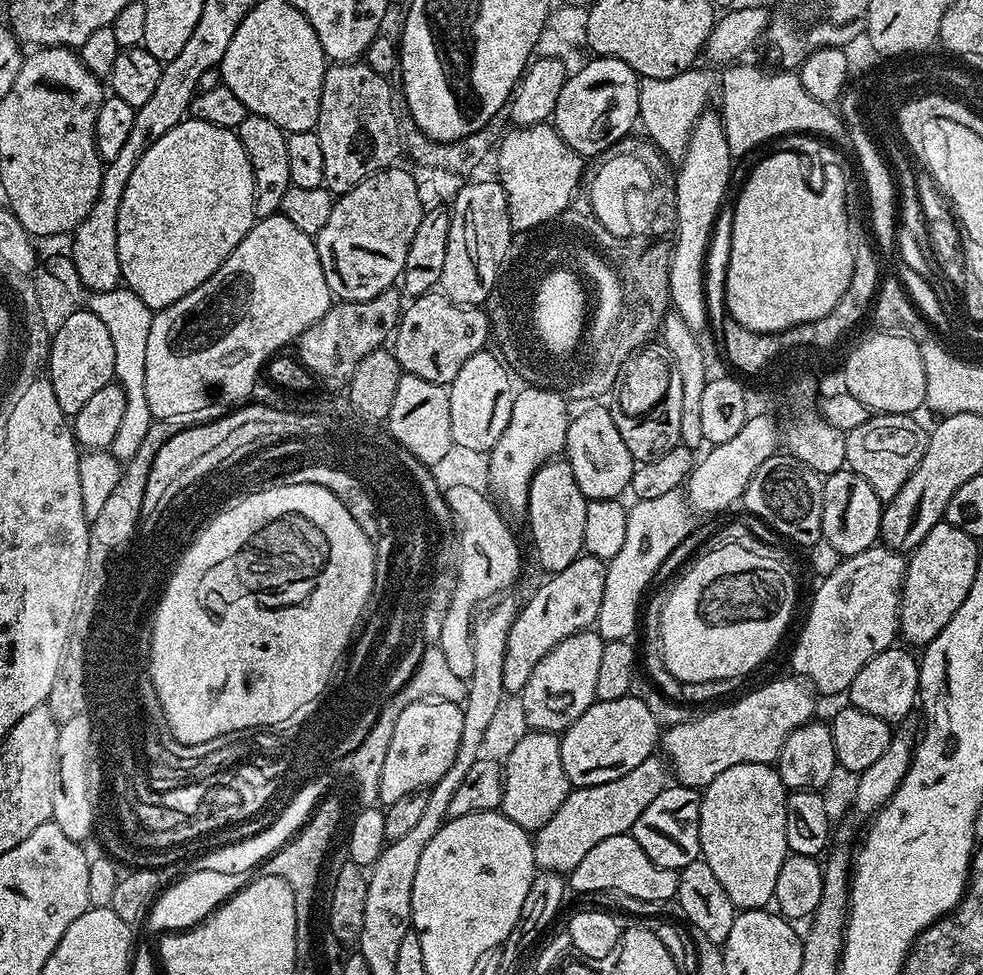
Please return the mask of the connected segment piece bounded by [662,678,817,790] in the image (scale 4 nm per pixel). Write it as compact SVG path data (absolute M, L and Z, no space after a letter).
M791 678L792 680L772 680L769 684L764 684L761 688L756 688L753 692L748 692L745 696L737 695L735 699L731 702L721 703L719 706L713 707L711 710L713 712L708 712L705 716L700 716L697 720L688 720L685 724L676 724L672 729L669 730L668 733L663 733L662 736L662 752L664 748L663 755L665 757L672 756L672 764L670 760L670 772L673 777L676 776L681 785L686 788L695 788L697 790L703 790L708 787L708 784L714 779L718 778L718 774L722 774L722 770L730 770L730 766L738 766L739 764L771 764L775 765L780 758L780 751L782 750L782 746L786 742L786 738L790 735L794 730L798 730L798 726L802 726L803 724L809 723L813 719L812 716L816 712L816 700L817 697L814 695L813 689L809 687L805 681L799 678Z

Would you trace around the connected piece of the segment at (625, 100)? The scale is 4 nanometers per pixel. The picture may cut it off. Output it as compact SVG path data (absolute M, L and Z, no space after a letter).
M596 56L589 64L581 63L577 72L569 75L568 81L562 86L562 94L558 94L558 102L552 111L551 123L556 133L565 140L581 157L591 158L604 152L614 142L623 140L625 136L637 127L640 107L638 106L638 90L641 77L637 76L626 62L622 62L613 56Z

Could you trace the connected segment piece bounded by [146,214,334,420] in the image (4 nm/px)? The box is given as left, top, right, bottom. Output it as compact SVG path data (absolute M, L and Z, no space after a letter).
M277 214L257 219L246 234L246 238L242 238L242 242L238 242L238 246L234 246L232 253L224 259L222 266L218 266L218 270L213 276L206 278L206 282L202 282L202 286L190 290L190 294L186 294L181 300L171 304L169 308L159 309L153 315L150 339L146 341L146 402L150 402L153 417L161 420L162 418L174 418L174 414L207 413L208 407L215 400L221 400L222 403L228 404L224 406L232 406L237 402L247 401L251 397L248 395L252 391L252 395L257 391L256 379L262 376L262 369L268 361L273 359L281 350L287 349L284 348L287 344L289 347L298 339L303 330L322 318L333 303L332 291L326 286L326 274L322 274L322 262L318 258L315 239L302 234L302 230L298 230L298 226L294 226L294 222L290 222L285 216Z

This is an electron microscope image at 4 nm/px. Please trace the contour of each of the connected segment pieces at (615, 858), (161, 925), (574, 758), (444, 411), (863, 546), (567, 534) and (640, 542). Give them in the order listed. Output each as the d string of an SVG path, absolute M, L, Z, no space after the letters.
M625 834L606 838L606 842L598 842L598 846L594 846L594 850L590 850L590 854L586 854L586 858L582 858L582 862L578 862L578 866L574 866L574 870L567 873L566 884L571 891L573 888L576 892L621 892L632 900L660 904L663 900L675 901L678 890L678 872L675 868L663 868L655 864L646 854L646 850L638 846L636 839L631 834Z
M246 863L240 868L226 872L215 872L214 870L202 870L197 867L189 876L181 878L177 884L169 883L161 892L160 897L148 913L146 929L148 928L147 943L159 946L164 940L175 939L176 936L197 932L202 929L208 920L219 915L222 910L222 896L226 896L230 890L242 884L246 878Z
M629 694L614 701L597 699L591 704L569 728L560 736L562 750L562 770L566 770L566 778L572 788L589 788L602 786L602 782L614 782L622 778L622 774L630 774L634 766L642 766L646 758L653 755L658 748L658 732L656 736L656 716L639 700L635 694Z
M401 375L398 390L394 390L394 406L390 406L386 432L397 445L424 464L431 466L441 461L453 446L450 430L450 394L447 387L426 382L426 378Z
M847 466L838 469L837 472L831 472L830 475L823 477L823 481L822 530L820 531L823 540L830 542L830 546L834 546L834 550L838 550L844 558L862 554L867 548L873 547L880 540L882 501L878 498L878 494L874 494L874 490L870 490L870 482L866 482L866 478L862 478Z
M557 458L543 464L530 482L526 521L532 531L532 544L536 547L536 560L545 568L545 573L561 572L584 552L586 534L586 506L588 500L574 482L574 470L567 459Z
M683 491L661 494L659 498L649 500L636 500L633 505L628 508L622 550L618 550L616 557L606 564L606 590L602 590L602 604L594 625L595 631L606 642L628 640L635 628L637 631L642 597L649 591L648 583L659 574L660 567L668 559L673 559L678 542L682 542L682 538L686 538L694 527L694 512Z

